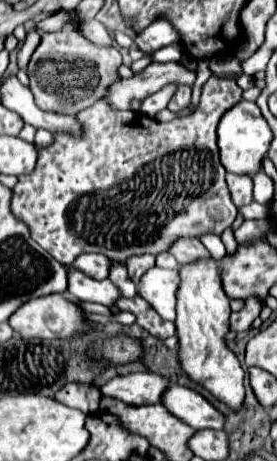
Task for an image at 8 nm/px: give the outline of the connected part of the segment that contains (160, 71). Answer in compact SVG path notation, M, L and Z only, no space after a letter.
M176 61L152 63L144 71L136 73L134 77L122 79L114 87L110 87L110 95L106 99L118 109L130 109L132 99L142 101L154 91L162 89L164 85L176 83L176 85L194 87L194 81L196 81L196 73L182 63Z

